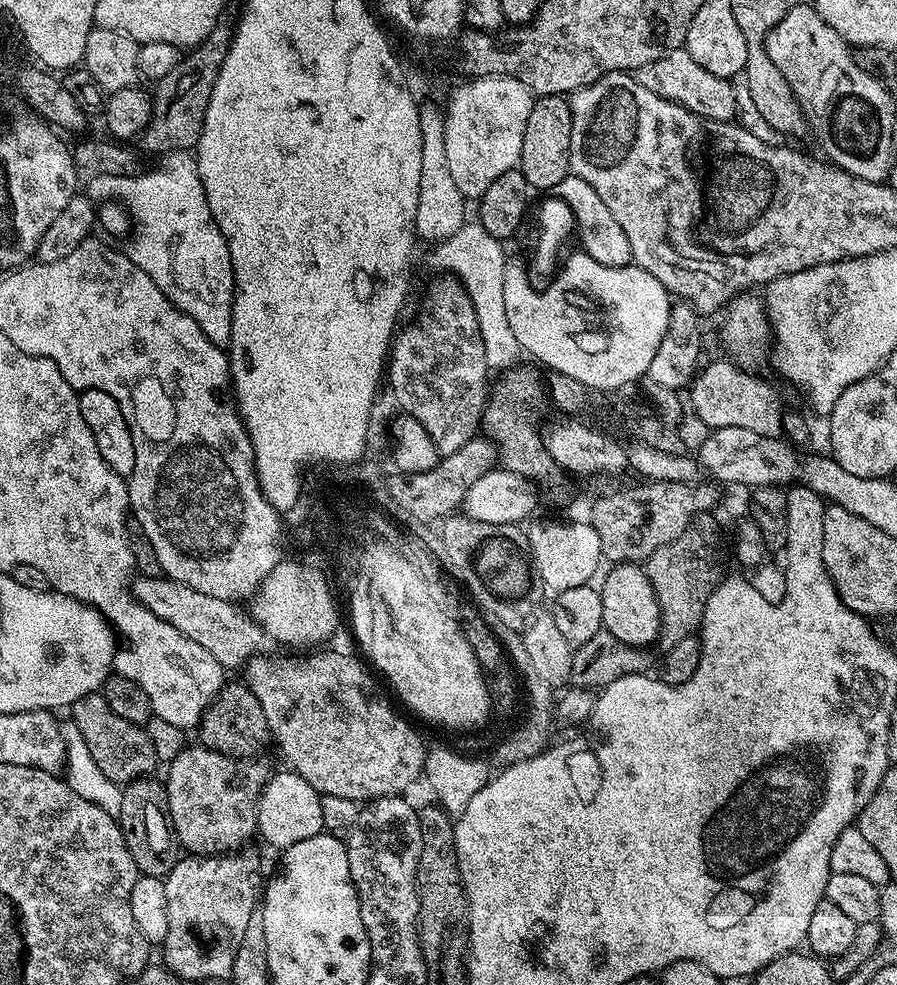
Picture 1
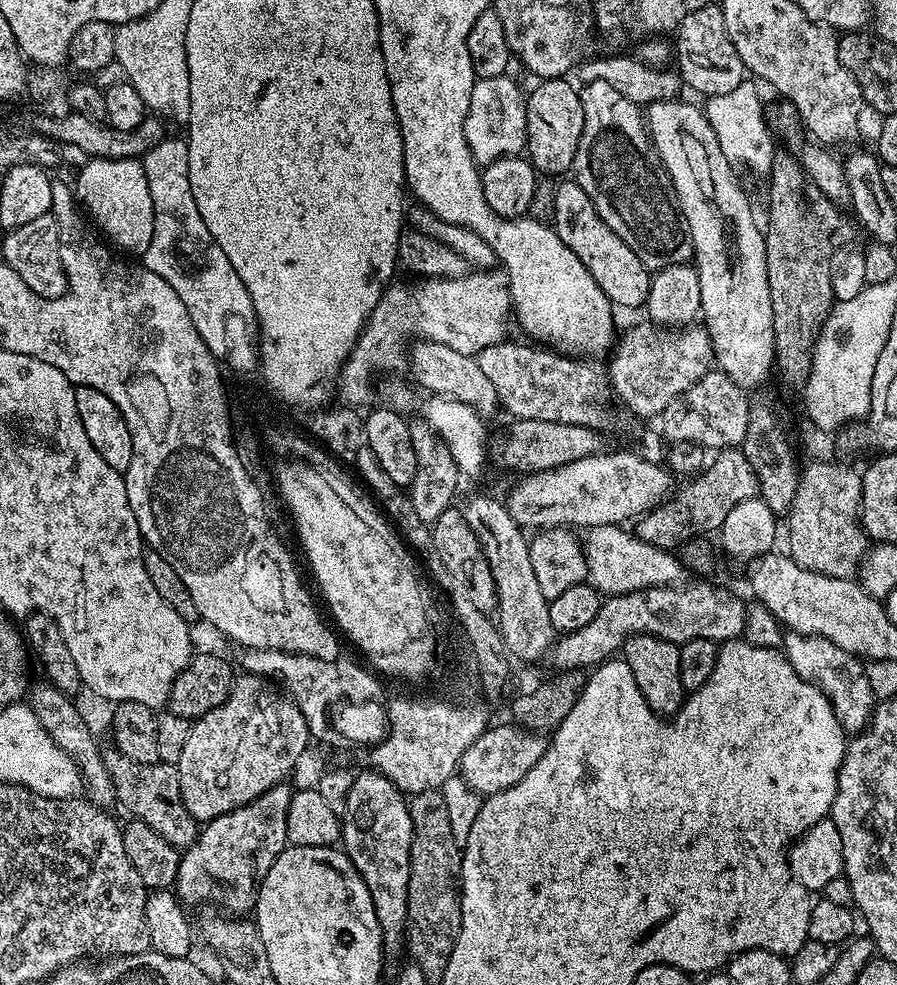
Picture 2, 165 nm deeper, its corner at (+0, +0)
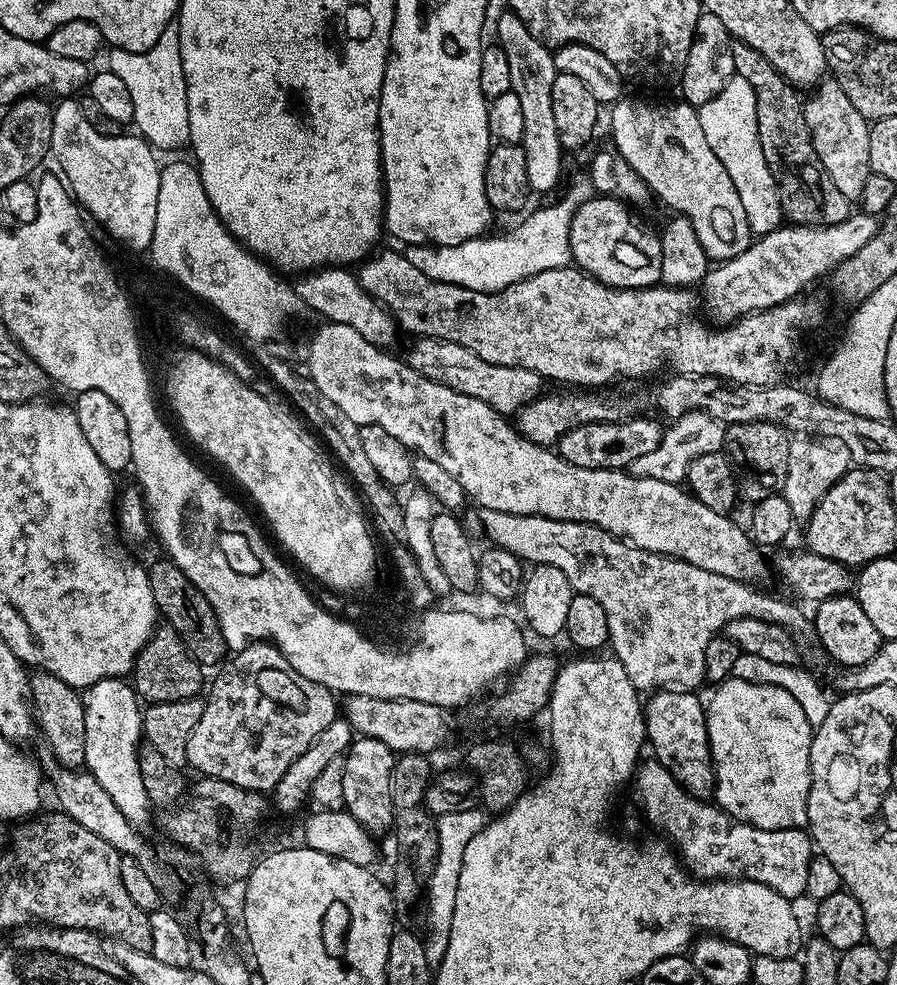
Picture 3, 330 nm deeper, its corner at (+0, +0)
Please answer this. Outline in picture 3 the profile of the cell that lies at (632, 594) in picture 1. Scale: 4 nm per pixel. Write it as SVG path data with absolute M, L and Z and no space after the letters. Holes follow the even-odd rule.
M691 692L651 693L643 705L644 734L651 755L684 787L689 796L708 798L716 791L716 771L712 768L712 747L708 741L706 704Z

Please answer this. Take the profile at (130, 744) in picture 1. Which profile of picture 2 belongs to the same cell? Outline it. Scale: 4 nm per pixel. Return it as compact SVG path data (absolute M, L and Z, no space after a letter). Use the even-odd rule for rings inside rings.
M115 750L103 753L104 765L110 776L115 803L121 804L129 817L146 822L170 846L177 850L189 848L196 841L197 821L192 819L180 800L180 779L178 770L163 762L139 764Z

